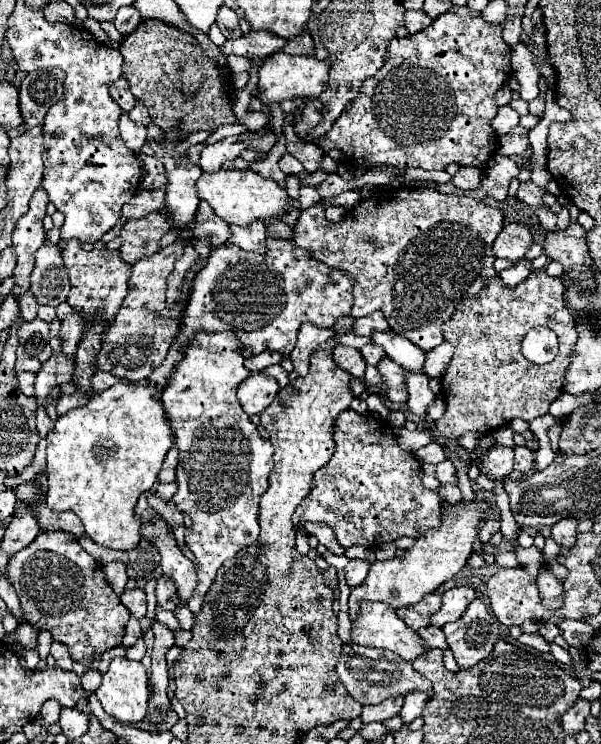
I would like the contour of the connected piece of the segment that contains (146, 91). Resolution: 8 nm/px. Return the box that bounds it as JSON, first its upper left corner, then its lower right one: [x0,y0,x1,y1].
[119,20,235,134]

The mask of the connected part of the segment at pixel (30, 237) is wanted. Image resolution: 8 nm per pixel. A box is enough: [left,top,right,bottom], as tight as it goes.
[13,188,47,294]

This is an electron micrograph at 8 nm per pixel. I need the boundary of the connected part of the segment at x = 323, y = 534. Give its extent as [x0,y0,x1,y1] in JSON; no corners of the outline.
[303,522,343,554]

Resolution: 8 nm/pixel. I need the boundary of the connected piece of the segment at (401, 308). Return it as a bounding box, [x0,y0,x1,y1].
[295,188,503,352]

